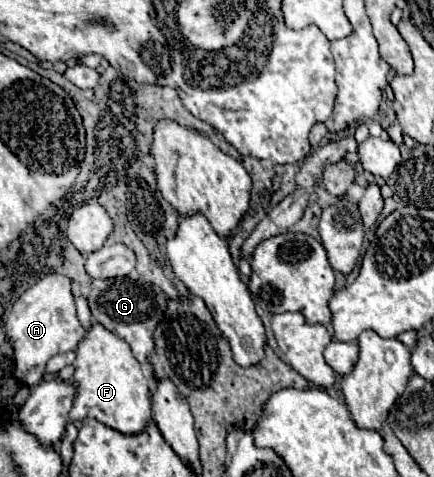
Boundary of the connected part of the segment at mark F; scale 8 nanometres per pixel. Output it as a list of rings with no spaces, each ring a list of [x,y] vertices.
[[[92,322],[86,336],[78,344],[78,356],[72,366],[74,376],[70,382],[76,388],[74,406],[70,410],[72,422],[92,416],[122,434],[138,434],[146,428],[152,418],[148,380],[144,378],[138,360],[132,356],[130,346],[120,336],[102,324]]]

